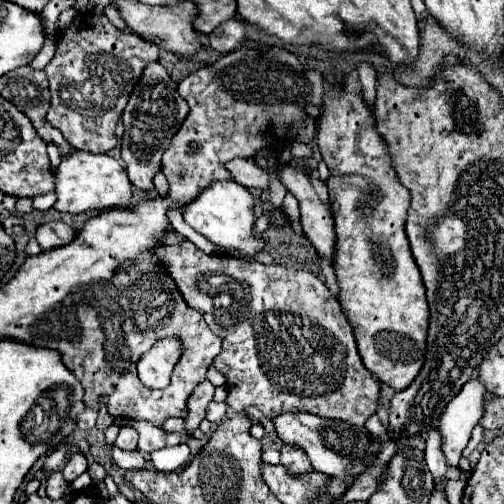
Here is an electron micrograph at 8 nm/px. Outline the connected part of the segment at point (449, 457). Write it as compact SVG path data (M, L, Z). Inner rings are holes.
M474 375L460 393L446 405L440 415L438 429L446 439L446 461L448 465L458 465L462 457L462 449L468 445L472 437L472 429L484 417L484 399L488 389Z

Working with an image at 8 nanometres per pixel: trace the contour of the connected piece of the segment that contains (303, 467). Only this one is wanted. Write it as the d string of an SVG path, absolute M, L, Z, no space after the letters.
M280 443L280 463L290 469L290 473L308 473L310 459L304 449L290 445L290 443Z

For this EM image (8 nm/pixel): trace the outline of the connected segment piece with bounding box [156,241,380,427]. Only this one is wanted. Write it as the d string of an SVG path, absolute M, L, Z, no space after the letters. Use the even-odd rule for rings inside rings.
M190 241L158 249L156 255L166 271L174 275L186 303L200 311L210 329L222 339L222 351L212 365L226 377L226 403L232 411L244 413L248 407L256 407L266 419L284 413L312 413L322 419L348 421L356 427L362 427L366 419L376 413L380 385L372 373L366 371L358 355L354 331L342 313L338 299L330 295L324 281L316 275L284 265L242 261L232 255L208 255ZM334 347L342 347L342 355L334 353Z

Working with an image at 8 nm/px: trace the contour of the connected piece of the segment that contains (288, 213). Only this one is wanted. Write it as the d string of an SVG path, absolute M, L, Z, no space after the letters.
M286 193L286 197L284 197L284 203L282 203L282 213L284 213L284 217L286 217L288 221L292 221L292 223L296 223L296 221L300 219L298 201L296 201L296 197L294 197L292 193Z

